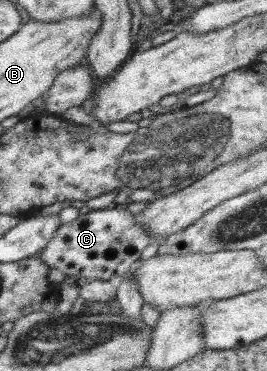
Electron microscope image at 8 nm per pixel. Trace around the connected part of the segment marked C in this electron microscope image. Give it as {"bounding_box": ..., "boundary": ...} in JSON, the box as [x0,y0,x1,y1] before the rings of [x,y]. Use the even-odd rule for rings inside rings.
{"bounding_box":[36,206,149,281],"boundary":[[[110,206],[86,214],[79,213],[71,222],[61,224],[56,235],[36,257],[50,269],[60,269],[65,275],[108,281],[117,275],[128,275],[142,259],[140,255],[149,243],[149,233],[135,220],[135,214],[124,207]]]}

